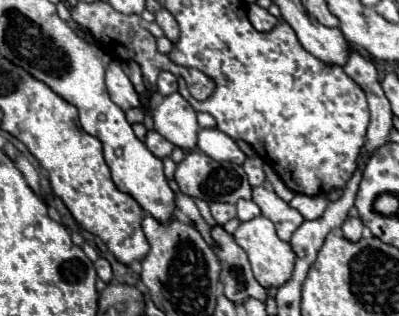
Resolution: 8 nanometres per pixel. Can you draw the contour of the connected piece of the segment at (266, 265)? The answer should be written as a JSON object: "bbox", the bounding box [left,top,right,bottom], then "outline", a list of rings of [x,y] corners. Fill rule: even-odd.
{"bbox":[234,215,296,289],"outline":[[[258,215],[258,217],[242,223],[234,231],[234,239],[246,251],[246,255],[250,259],[250,265],[252,265],[252,271],[254,271],[254,277],[256,277],[256,281],[262,287],[266,287],[266,289],[270,289],[270,287],[282,287],[284,283],[290,281],[292,269],[294,269],[294,261],[296,261],[296,253],[294,253],[294,249],[292,249],[290,243],[282,241],[276,235],[274,223],[270,219],[266,219],[264,215]]]}

